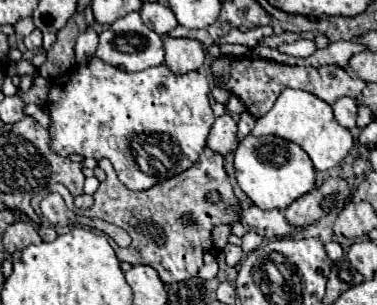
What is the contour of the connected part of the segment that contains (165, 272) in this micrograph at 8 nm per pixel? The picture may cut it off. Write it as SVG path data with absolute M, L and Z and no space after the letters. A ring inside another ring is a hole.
M208 147L200 153L198 161L190 169L146 191L130 191L126 185L122 185L108 159L100 159L98 165L106 171L106 181L100 183L98 191L94 193L94 205L90 209L76 209L74 197L60 183L50 185L48 191L58 191L66 207L74 211L76 215L84 215L92 219L96 217L96 219L102 219L126 229L126 233L132 237L132 243L126 249L120 249L114 245L116 257L130 265L142 263L142 265L154 267L160 279L164 281L164 285L180 283L194 277L202 265L202 255L212 249L212 241L210 241L212 227L220 223L234 225L238 221L238 217L234 217L234 213L226 209L226 205L240 205L240 201L234 195L228 175L224 171L224 157L220 153L214 153ZM212 191L218 193L218 201L206 201L206 193L212 193ZM184 213L192 213L196 217L196 227L182 225L180 217Z

